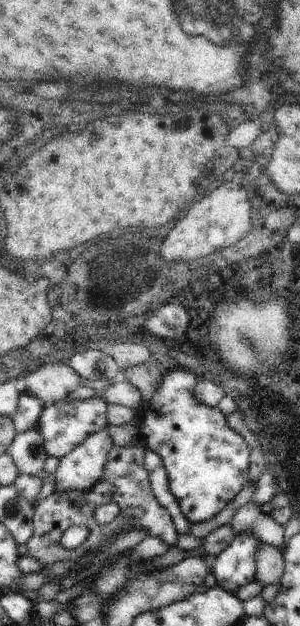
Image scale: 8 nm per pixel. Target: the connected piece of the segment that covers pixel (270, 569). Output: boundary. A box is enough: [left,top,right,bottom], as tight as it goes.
[256,545,284,587]

